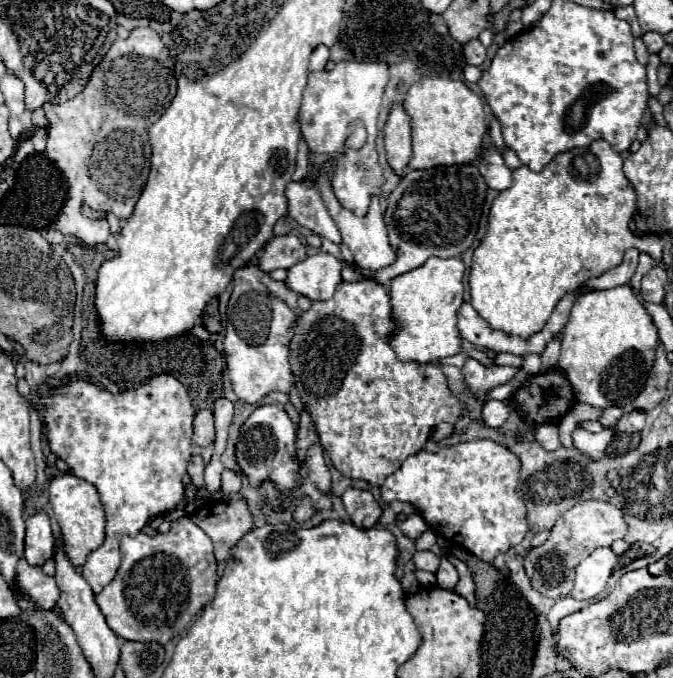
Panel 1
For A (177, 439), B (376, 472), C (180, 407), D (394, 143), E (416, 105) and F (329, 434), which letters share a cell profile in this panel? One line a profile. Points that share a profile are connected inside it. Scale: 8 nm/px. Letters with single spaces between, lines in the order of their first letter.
A C
B F
D
E

